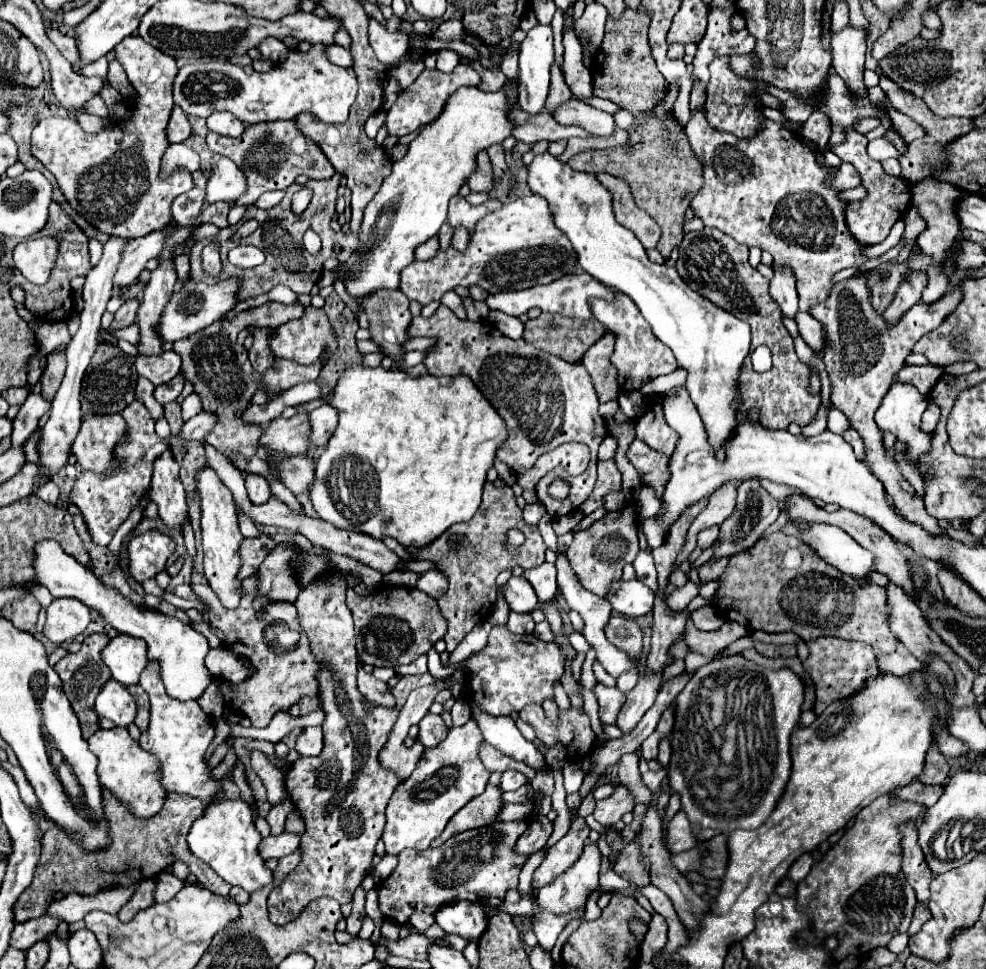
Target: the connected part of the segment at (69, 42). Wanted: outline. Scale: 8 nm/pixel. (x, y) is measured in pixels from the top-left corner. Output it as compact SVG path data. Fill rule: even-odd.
M44 18L44 26L46 26L48 38L60 48L60 52L62 52L72 64L76 64L76 62L78 62L78 50L76 50L74 38L62 34L60 30L54 30L54 28L52 28L52 20L48 20L48 18Z

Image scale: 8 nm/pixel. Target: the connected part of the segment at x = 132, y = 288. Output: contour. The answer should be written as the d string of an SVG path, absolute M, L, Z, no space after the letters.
M144 270L144 272L138 276L138 280L136 280L134 284L122 288L122 290L120 290L120 296L122 296L124 300L140 298L140 296L142 296L142 288L146 288L146 280L150 280L150 270Z

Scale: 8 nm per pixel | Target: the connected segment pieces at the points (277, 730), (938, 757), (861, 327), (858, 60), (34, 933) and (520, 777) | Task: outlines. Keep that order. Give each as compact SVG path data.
M280 710L274 714L272 722L266 728L257 729L254 727L245 728L240 724L234 724L230 720L226 720L231 728L233 737L246 737L255 740L266 740L266 742L280 742L288 732L292 732L296 726L310 726L310 718L306 716L290 716L288 712Z
M930 748L928 756L926 756L924 770L922 770L922 774L918 776L918 780L924 782L924 784L930 784L930 786L934 786L934 784L944 784L944 780L946 780L946 776L948 776L948 770L950 770L950 768L948 768L944 756L938 752L938 748Z
M848 278L848 280L842 280L834 286L834 292L828 296L826 302L814 306L810 310L810 314L820 320L820 324L824 326L824 334L826 334L826 348L824 348L824 364L826 364L826 370L828 370L828 376L832 380L832 404L842 410L852 428L856 428L860 432L860 436L864 438L864 444L866 444L866 464L870 466L870 470L874 472L874 476L884 484L886 492L892 496L894 500L894 508L898 508L898 512L902 512L902 516L906 516L906 520L914 520L914 524L922 524L922 528L926 528L926 532L938 532L940 534L946 534L940 526L938 526L938 520L932 518L926 508L924 508L924 502L916 496L914 488L904 480L904 476L900 474L898 470L898 464L886 456L884 452L884 446L882 446L882 434L880 434L880 428L878 424L874 422L874 412L878 410L878 404L882 404L882 396L886 396L886 392L890 390L890 384L894 384L896 380L896 374L898 370L904 366L904 360L906 356L912 352L912 346L918 342L920 336L924 336L928 330L934 330L942 324L942 320L960 304L962 300L962 292L958 286L954 286L950 292L946 292L940 300L932 302L932 304L916 304L914 308L910 308L902 320L892 328L888 330L886 324L884 324L884 318L882 316L876 316L870 302L868 302L868 296L870 296L870 288L864 284L864 278Z
M848 26L840 34L832 34L832 68L844 80L856 100L868 98L868 88L864 84L864 54L864 30Z
M48 914L34 918L34 920L26 920L22 924L16 924L12 938L10 938L10 946L28 950L32 944L54 934L58 924L60 924L60 918L54 918L54 916L48 916Z
M506 770L506 772L502 772L502 784L500 784L500 788L506 792L506 790L516 790L516 788L520 788L520 786L524 786L526 784L526 778L524 778L524 774L520 774L520 772L516 772L516 770Z

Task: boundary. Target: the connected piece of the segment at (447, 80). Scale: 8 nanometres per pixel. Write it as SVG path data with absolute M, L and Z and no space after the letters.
M458 64L454 68L454 72L450 72L450 74L426 68L404 92L398 94L398 100L388 110L388 116L386 116L388 134L390 136L406 136L410 132L416 132L420 126L428 124L430 120L434 120L442 112L442 106L444 106L446 98L450 94L454 94L460 86L478 86L478 84L480 84L478 72L470 66L466 66L466 64Z

